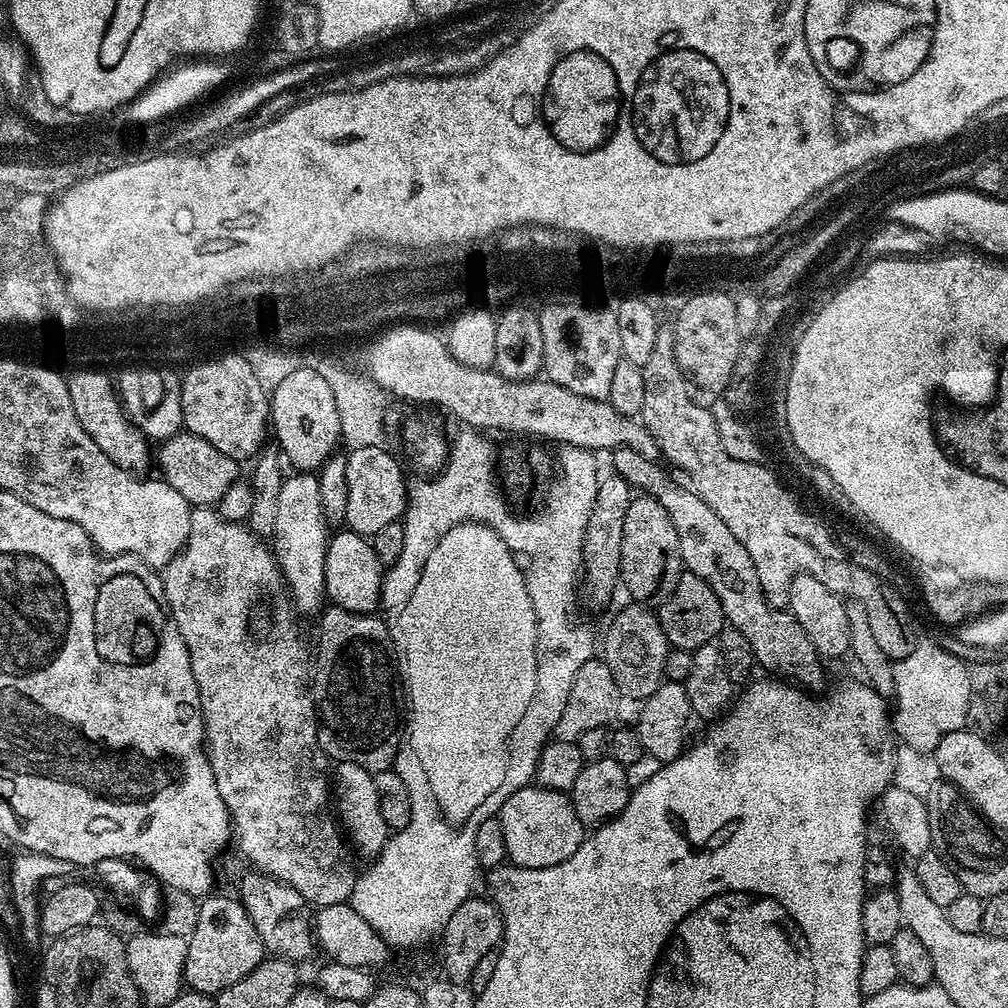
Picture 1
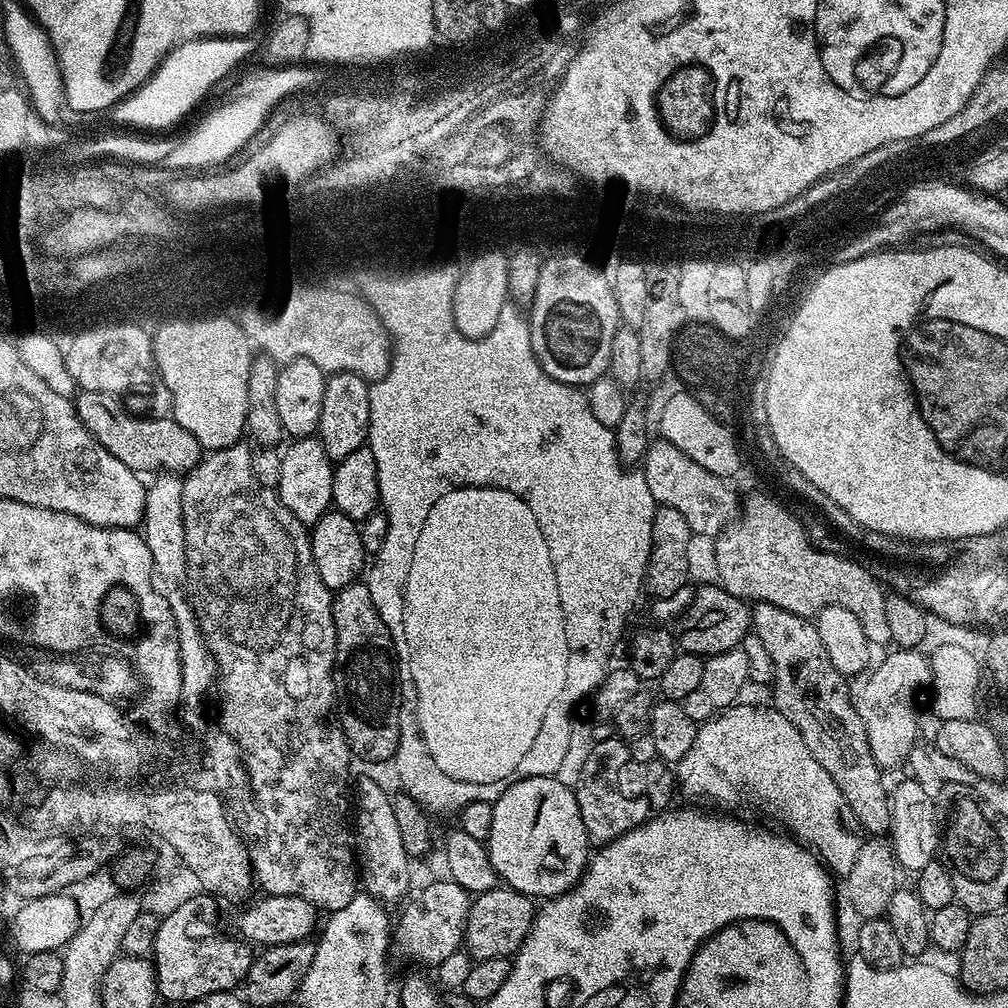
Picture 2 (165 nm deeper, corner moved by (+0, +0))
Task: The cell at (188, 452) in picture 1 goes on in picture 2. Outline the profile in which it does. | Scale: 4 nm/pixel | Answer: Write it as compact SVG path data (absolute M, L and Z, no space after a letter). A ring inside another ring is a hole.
M81 391L75 397L76 416L90 430L92 437L98 441L118 462L126 462L137 474L187 474L200 463L202 449L198 438L190 434L178 422L168 416L131 416L124 409L125 401L109 392Z

